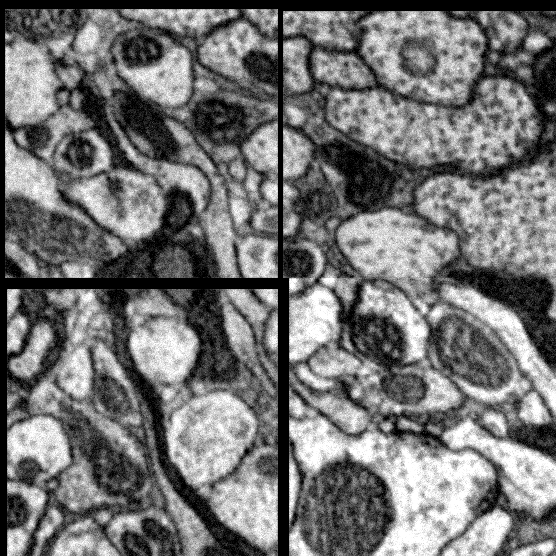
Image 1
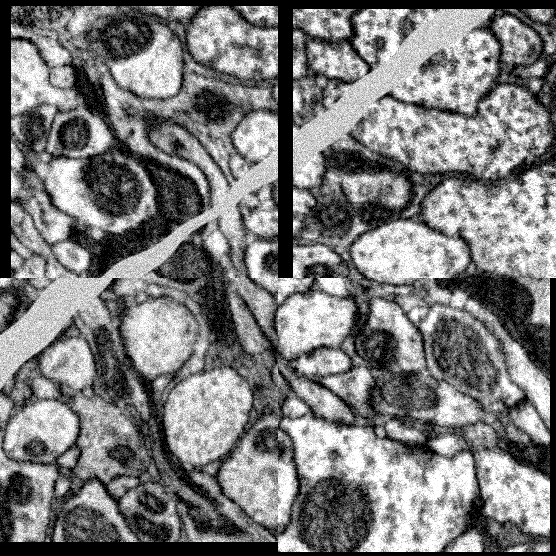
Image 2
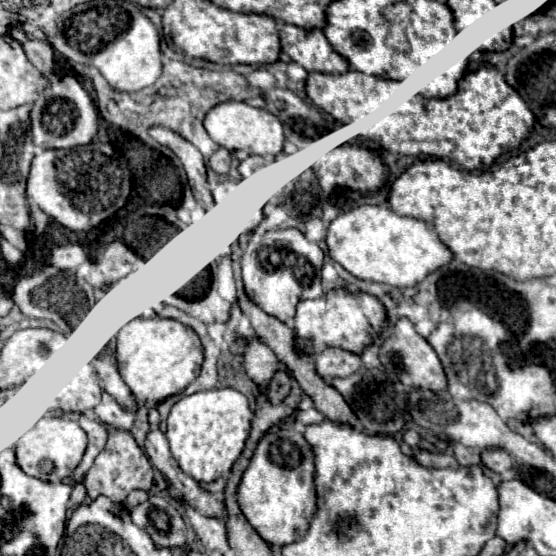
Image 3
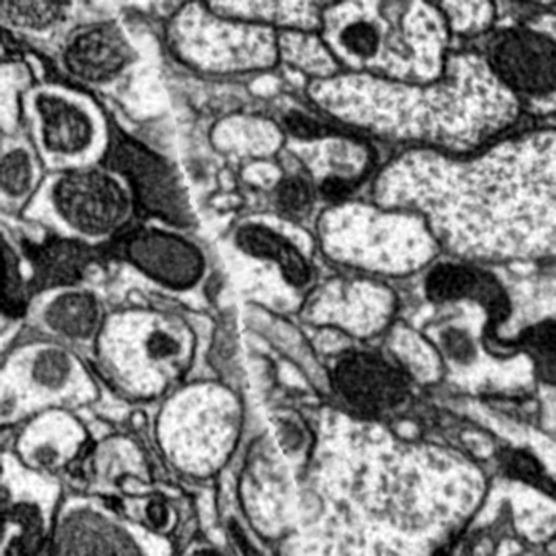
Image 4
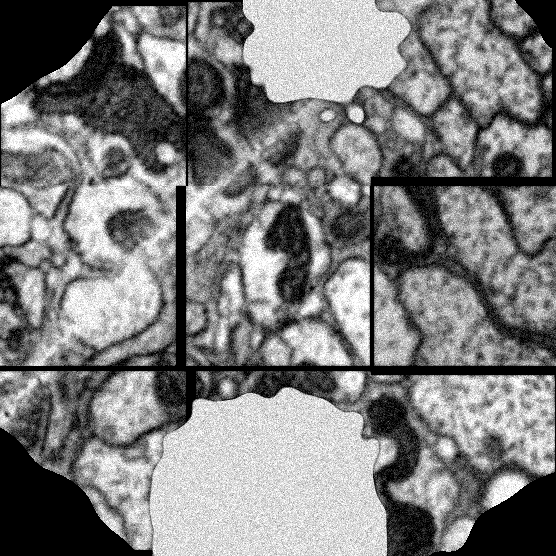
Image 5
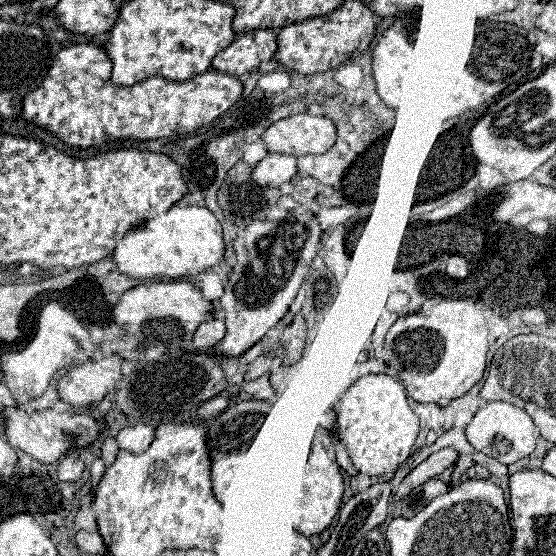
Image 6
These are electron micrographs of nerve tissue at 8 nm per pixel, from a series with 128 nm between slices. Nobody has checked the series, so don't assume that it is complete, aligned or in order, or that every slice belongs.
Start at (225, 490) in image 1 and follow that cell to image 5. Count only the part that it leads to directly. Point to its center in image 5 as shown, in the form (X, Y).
(153, 390)

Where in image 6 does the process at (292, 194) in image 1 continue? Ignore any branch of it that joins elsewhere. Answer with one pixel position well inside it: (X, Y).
(275, 169)

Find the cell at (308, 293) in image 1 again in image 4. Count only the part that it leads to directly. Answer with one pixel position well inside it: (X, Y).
(364, 307)

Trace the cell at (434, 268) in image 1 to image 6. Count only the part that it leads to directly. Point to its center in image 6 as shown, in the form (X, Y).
(181, 241)

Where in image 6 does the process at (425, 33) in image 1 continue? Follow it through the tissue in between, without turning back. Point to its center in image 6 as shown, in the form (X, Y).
(172, 33)

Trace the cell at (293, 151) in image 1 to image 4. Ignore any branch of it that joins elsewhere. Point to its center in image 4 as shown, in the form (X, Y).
(250, 136)

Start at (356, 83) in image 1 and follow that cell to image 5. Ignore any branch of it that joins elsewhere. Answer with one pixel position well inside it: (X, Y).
(456, 129)

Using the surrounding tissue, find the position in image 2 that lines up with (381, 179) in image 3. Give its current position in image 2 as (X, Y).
(404, 197)

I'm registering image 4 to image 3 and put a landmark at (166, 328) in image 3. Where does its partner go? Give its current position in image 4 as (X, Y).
(156, 320)

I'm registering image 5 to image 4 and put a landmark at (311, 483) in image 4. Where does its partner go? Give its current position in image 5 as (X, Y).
(153, 437)

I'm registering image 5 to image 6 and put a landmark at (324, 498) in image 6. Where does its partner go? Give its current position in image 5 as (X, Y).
(113, 395)

